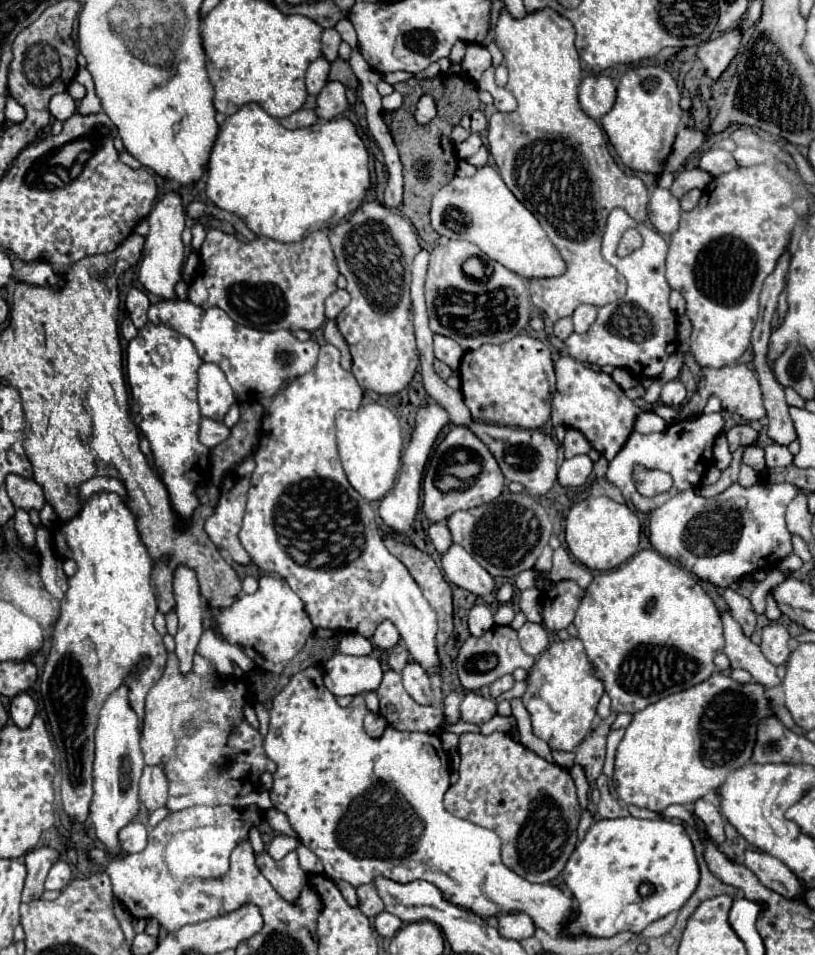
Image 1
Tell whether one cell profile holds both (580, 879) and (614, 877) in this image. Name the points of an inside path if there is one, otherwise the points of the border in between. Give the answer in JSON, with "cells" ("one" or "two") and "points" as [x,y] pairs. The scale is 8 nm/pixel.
{"cells":"one","points":[[598,890]]}

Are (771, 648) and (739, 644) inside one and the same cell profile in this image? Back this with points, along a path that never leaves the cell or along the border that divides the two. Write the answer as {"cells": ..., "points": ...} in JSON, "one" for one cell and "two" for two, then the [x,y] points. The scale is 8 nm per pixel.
{"cells":"two","points":[[758,642],[762,654],[764,654],[764,656],[770,662],[772,662],[772,664],[775,664],[779,669]]}

